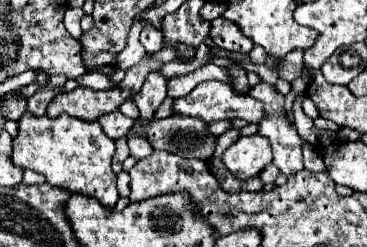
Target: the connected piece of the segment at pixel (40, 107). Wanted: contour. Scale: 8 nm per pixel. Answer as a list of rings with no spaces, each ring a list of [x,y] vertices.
[[[42,87],[42,91],[34,93],[32,97],[28,97],[28,111],[32,111],[34,115],[46,115],[46,109],[50,105],[50,101],[56,97],[56,95],[62,95],[64,93],[64,87]]]

